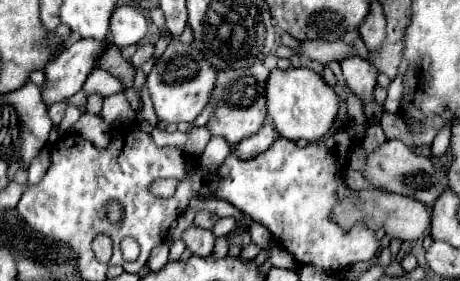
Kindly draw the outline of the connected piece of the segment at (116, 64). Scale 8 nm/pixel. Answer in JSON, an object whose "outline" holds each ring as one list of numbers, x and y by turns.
{"outline":[[114,44,106,46,106,52,100,58,100,68,108,70,112,76,116,76,124,88,132,88,134,86,134,76,136,76,136,68,122,58,120,50]]}

